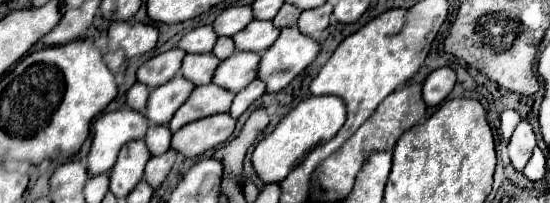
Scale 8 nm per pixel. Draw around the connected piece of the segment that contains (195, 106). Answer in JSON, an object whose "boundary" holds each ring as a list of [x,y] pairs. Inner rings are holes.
{"boundary":[[[216,84],[198,86],[188,96],[188,100],[176,110],[176,114],[170,120],[168,128],[172,132],[176,132],[184,124],[190,124],[190,122],[194,122],[198,118],[206,118],[206,116],[212,116],[212,114],[228,112],[228,108],[232,104],[232,98],[234,98],[234,94],[230,90],[222,90]]]}

